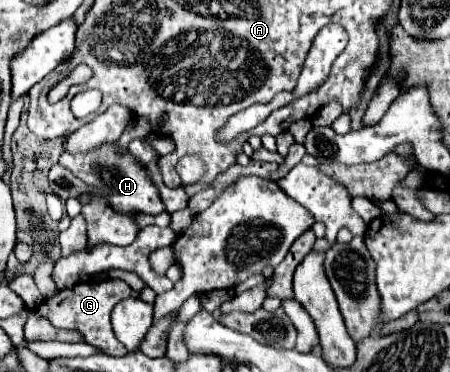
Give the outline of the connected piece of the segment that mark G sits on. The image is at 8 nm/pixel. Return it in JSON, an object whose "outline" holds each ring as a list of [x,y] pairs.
{"outline":[[[124,280],[80,282],[68,290],[60,290],[54,298],[44,300],[36,308],[36,312],[40,316],[48,318],[56,328],[70,328],[70,330],[82,332],[86,344],[92,344],[110,356],[126,356],[128,350],[124,346],[120,346],[120,342],[114,336],[114,330],[110,326],[110,312],[122,298],[128,298],[130,294],[132,294],[132,288]]]}

